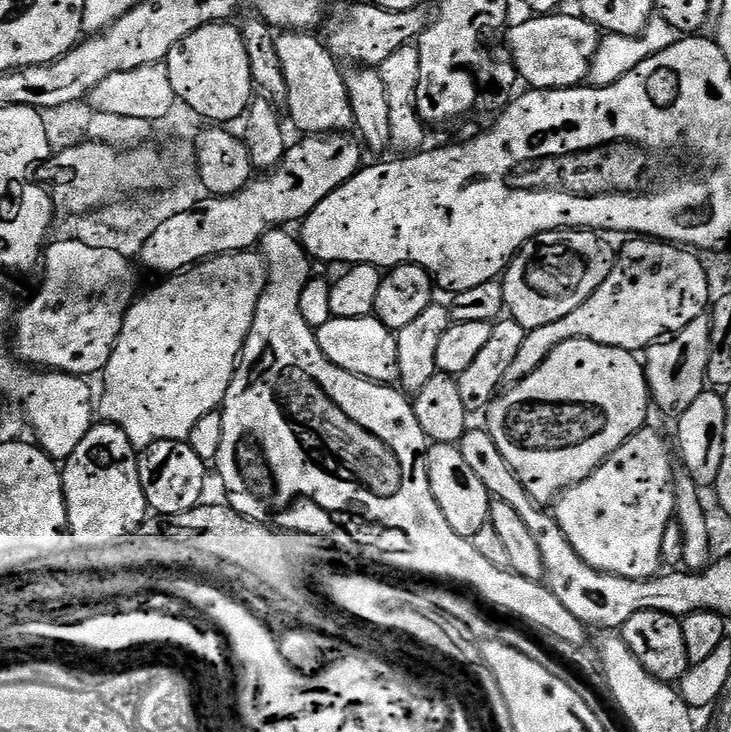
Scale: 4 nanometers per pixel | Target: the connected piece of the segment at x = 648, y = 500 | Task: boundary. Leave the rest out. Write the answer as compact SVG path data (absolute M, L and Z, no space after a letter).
M645 426L614 454L610 454L593 472L573 488L560 493L554 504L554 515L562 534L574 546L574 550L594 570L614 574L622 578L648 580L661 571L663 535L673 523L676 514L676 485L674 483L674 456L668 453L668 444L652 429Z

